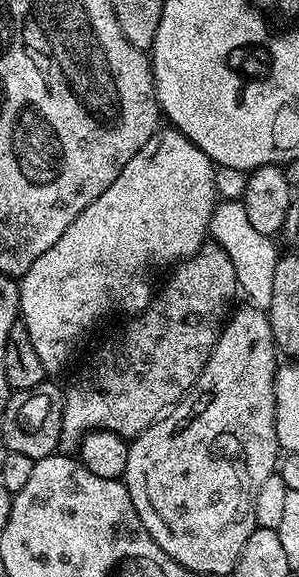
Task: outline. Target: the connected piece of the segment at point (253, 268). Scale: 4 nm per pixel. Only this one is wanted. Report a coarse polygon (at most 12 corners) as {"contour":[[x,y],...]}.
{"contour":[[219,201],[209,237],[244,276],[245,301],[267,311],[280,257],[244,202]]}

